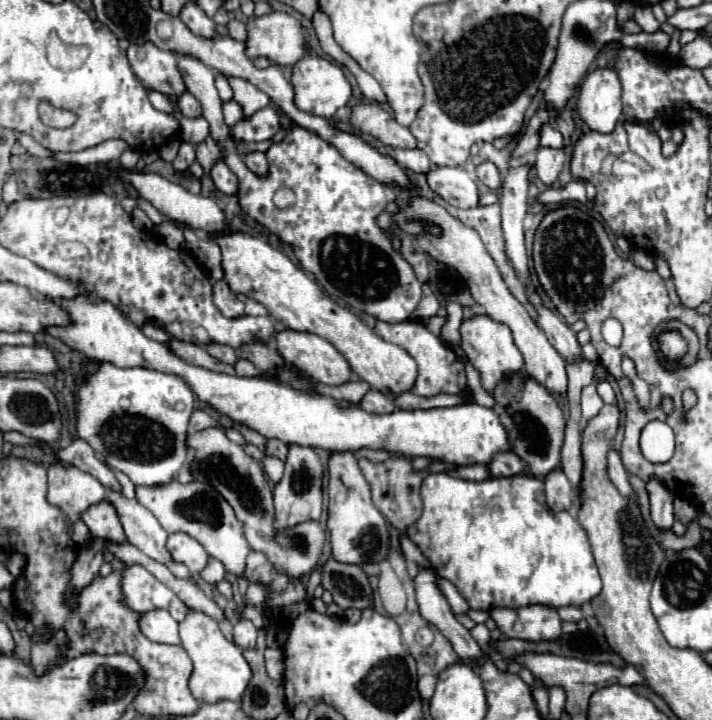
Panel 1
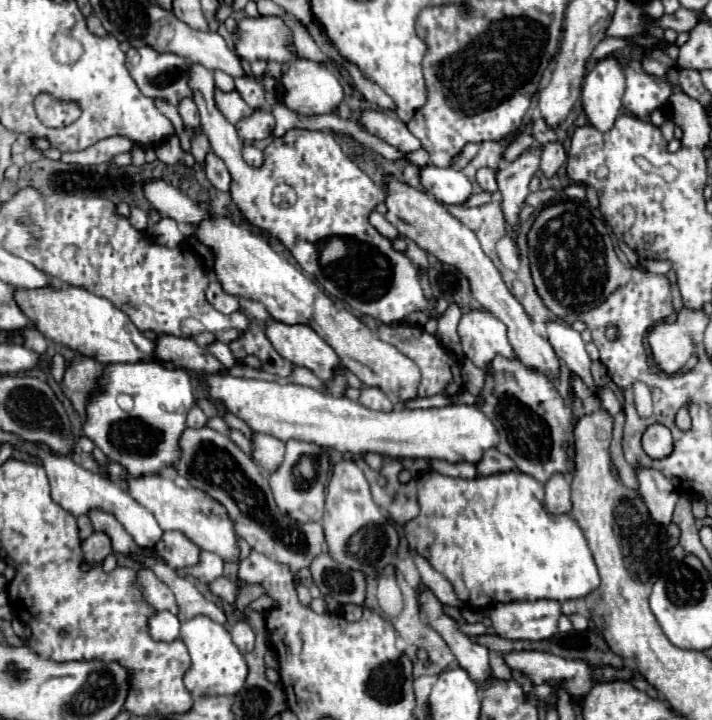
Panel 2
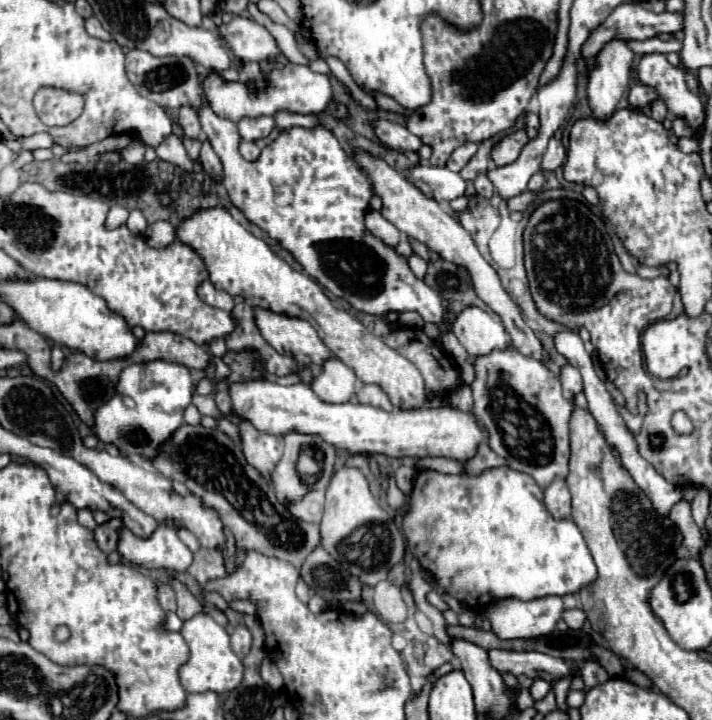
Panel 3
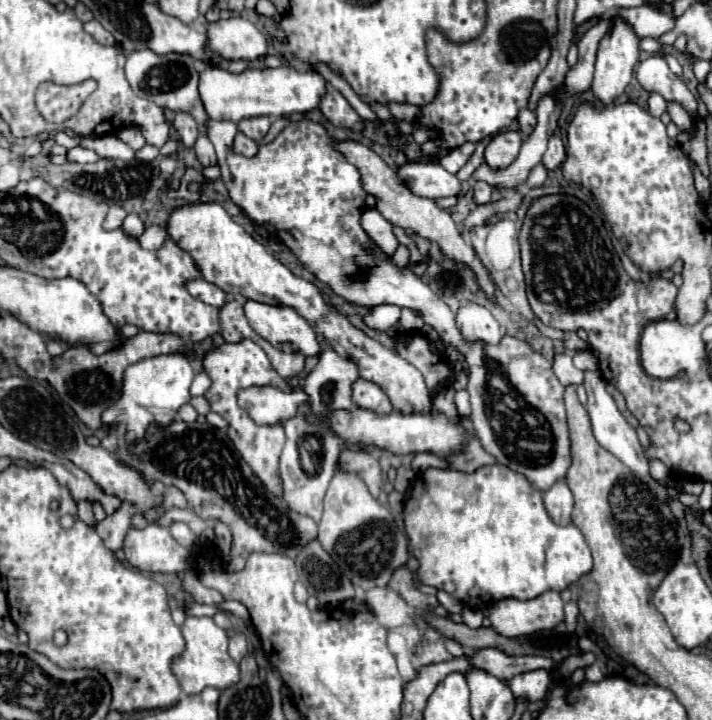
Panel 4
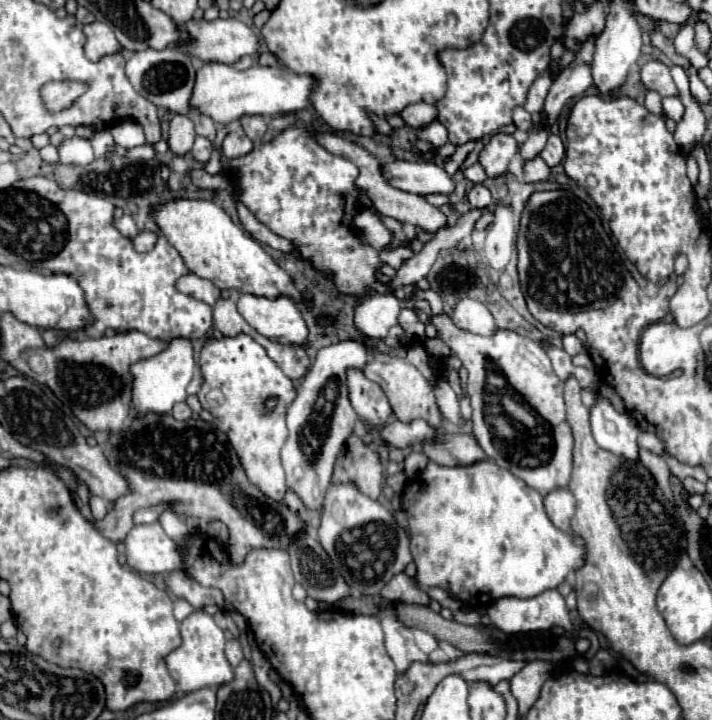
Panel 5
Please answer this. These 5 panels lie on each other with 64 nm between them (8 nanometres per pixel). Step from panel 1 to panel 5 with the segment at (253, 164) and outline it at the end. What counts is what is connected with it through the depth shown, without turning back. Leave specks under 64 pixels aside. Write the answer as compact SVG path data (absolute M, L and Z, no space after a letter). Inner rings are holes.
M232 124L232 132L222 142L222 152L226 158L240 158L252 150L250 138L244 134L240 124Z

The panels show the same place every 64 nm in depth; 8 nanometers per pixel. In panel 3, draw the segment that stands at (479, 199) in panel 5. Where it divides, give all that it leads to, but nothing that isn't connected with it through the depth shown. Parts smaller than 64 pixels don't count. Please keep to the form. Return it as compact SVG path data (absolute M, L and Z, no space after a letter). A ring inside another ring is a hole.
M478 174L478 178L474 180L474 188L476 188L476 196L484 198L484 200L490 200L492 194L494 194L494 186L486 178L486 174Z

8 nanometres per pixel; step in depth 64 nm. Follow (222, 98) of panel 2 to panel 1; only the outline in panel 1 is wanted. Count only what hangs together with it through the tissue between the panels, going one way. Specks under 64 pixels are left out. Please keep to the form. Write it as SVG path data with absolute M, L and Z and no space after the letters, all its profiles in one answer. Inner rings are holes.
M236 100L222 102L222 110L224 110L224 120L226 120L228 126L234 126L244 116L244 112L242 112L242 108L240 108L240 104Z

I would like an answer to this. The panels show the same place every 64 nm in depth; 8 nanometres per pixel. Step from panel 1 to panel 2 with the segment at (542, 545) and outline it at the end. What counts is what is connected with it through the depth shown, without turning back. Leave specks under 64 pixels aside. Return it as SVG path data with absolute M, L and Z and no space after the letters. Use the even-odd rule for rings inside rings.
M428 470L428 472L418 476L416 484L418 484L420 514L416 516L416 520L410 520L408 524L404 524L404 536L406 536L408 544L410 544L410 548L416 550L416 554L424 556L430 562L430 566L436 572L440 572L452 584L456 596L462 600L464 606L480 610L480 608L490 606L492 602L512 602L512 600L522 600L522 602L524 600L526 602L534 602L534 600L560 600L560 602L564 602L564 600L572 600L572 598L584 598L586 594L590 594L592 590L596 590L600 586L600 576L598 576L592 552L590 552L590 548L586 544L586 538L584 538L580 526L568 514L554 516L554 514L550 514L544 508L544 502L542 502L544 484L540 484L532 476L512 470L512 472L498 472L498 474L492 474L492 476L484 476L484 478L478 476L478 478L472 478L472 480L464 480L464 478L442 476L442 474L434 472L434 470Z

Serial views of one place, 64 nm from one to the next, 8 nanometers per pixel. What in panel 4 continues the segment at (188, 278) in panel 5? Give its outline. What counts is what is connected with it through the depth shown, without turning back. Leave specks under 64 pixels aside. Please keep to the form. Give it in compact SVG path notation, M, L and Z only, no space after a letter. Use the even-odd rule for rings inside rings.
M204 278L188 280L188 284L184 284L184 288L188 288L188 292L194 298L198 298L198 300L210 304L210 306L216 306L216 308L220 308L226 302L226 294L220 288L216 288L214 284L206 282Z

